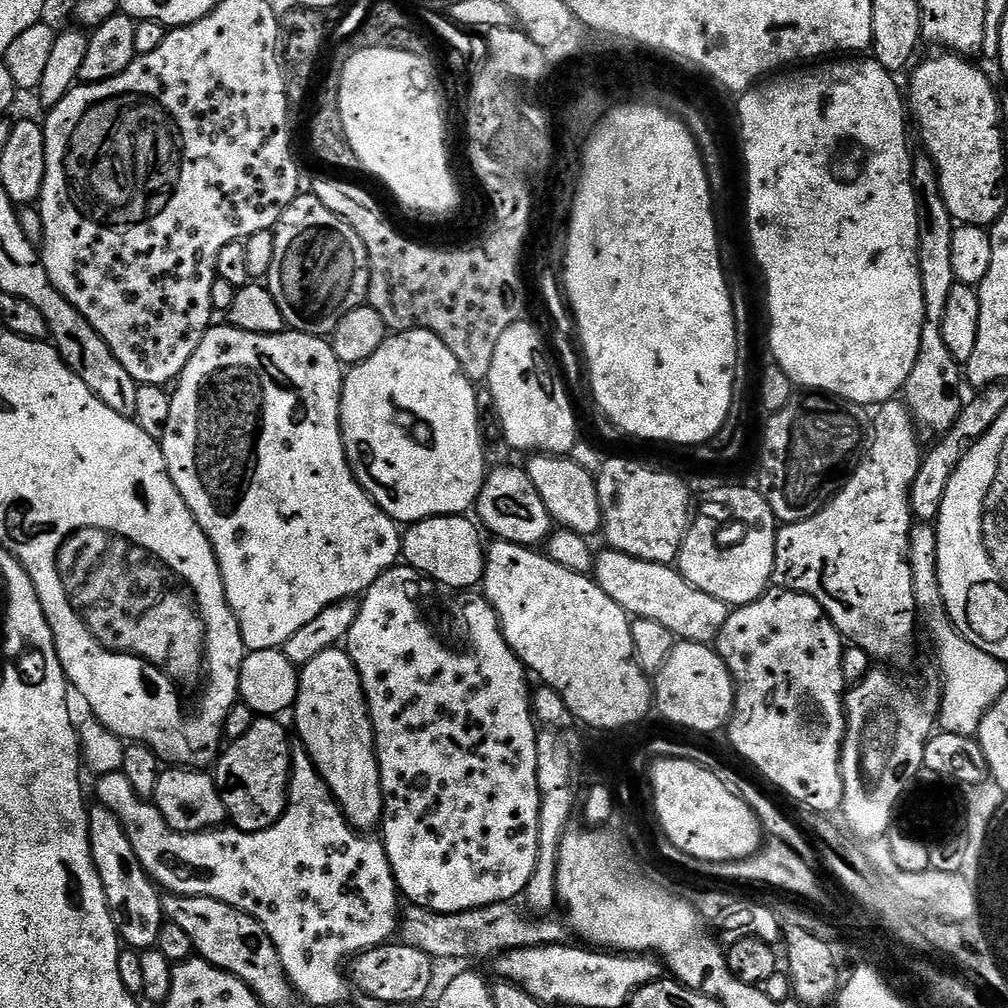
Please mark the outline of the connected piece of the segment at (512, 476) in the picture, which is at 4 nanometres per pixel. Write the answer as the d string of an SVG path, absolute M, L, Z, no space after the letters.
M523 467L496 468L493 472L491 469L484 477L484 485L475 502L474 512L480 515L479 523L493 532L493 537L508 540L511 544L543 545L554 528L552 515L546 510L538 490L534 490L534 484L530 482Z

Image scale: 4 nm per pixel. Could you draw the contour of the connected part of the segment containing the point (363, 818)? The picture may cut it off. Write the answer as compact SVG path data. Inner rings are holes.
M343 647L326 648L320 654L313 657L311 662L303 665L298 672L298 687L296 690L296 703L294 705L294 713L296 712L296 732L300 735L300 740L304 743L307 759L311 760L312 765L316 767L321 778L326 782L326 786L332 791L332 796L336 799L340 809L344 812L345 818L353 828L357 830L372 830L372 828L381 823L384 815L384 791L380 788L380 763L376 761L376 745L372 734L372 718L368 714L368 706L364 698L364 687L360 684L360 675L354 666L351 656Z

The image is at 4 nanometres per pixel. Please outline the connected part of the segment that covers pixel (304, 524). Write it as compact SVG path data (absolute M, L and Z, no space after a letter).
M213 326L208 329L208 333L202 338L202 342L198 346L198 350L194 350L194 354L190 358L190 362L186 362L186 366L181 370L178 379L175 381L174 389L171 393L172 401L170 402L170 418L166 422L166 430L162 437L162 447L164 450L164 461L168 467L168 476L172 479L172 485L178 490L178 494L184 499L186 506L192 511L192 516L198 523L200 528L206 534L208 541L212 543L212 550L216 553L216 560L220 564L220 577L224 583L224 599L228 601L229 608L232 609L233 617L236 621L237 629L240 633L240 639L243 640L245 649L257 652L258 650L266 650L267 648L279 649L286 641L291 638L298 630L302 630L302 626L306 626L306 622L314 622L314 618L318 618L318 614L322 614L322 610L326 610L331 604L336 604L340 600L359 597L368 591L368 587L377 580L382 573L387 572L401 559L402 556L402 532L398 527L397 521L391 520L384 511L380 509L371 496L364 491L362 485L356 480L355 474L352 472L351 466L348 464L348 455L344 453L344 439L340 433L340 392L344 389L345 369L342 367L339 358L334 354L331 343L325 337L311 336L305 332L293 332L285 330L278 334L270 334L263 336L257 332L247 332L241 328L231 326Z

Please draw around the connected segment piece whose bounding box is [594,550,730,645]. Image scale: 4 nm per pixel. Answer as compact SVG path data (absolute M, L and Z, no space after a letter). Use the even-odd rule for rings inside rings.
M604 550L601 556L599 553L594 560L594 579L629 617L662 622L681 641L711 645L720 635L730 611L729 605L695 588L675 567L639 560L621 552Z

